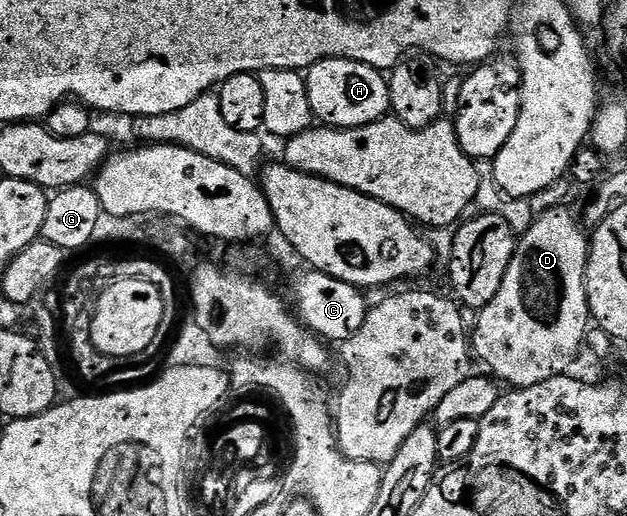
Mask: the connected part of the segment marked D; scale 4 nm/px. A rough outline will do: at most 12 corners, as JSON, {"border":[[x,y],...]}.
{"border":[[525,233],[470,345],[512,389],[567,374],[590,332],[589,234]]}

